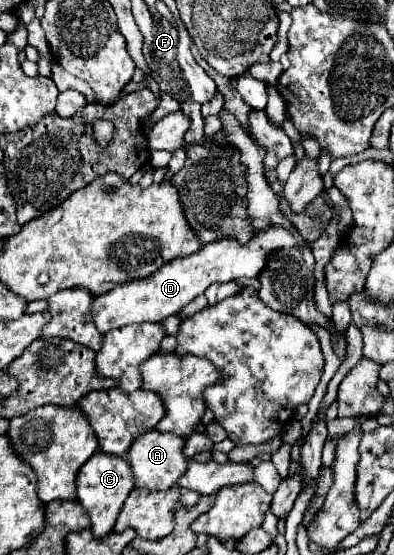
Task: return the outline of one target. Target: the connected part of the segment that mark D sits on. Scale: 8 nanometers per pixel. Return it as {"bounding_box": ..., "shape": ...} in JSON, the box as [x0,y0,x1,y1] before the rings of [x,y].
{"bounding_box":[92,227,296,335],"shape":[[[272,227],[256,233],[250,243],[242,245],[236,239],[220,239],[210,245],[204,245],[198,253],[188,257],[172,259],[162,265],[154,275],[142,281],[130,281],[114,287],[106,295],[94,297],[92,301],[92,317],[96,329],[104,335],[112,329],[132,325],[132,323],[162,323],[166,317],[176,315],[188,305],[196,295],[204,293],[212,283],[226,283],[238,277],[256,277],[260,269],[266,265],[266,257],[282,247],[294,247],[296,239],[290,231],[282,227]]]}

